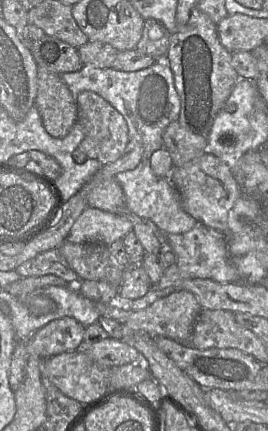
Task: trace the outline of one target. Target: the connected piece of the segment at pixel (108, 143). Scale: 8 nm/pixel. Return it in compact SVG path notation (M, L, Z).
M93 91L80 92L76 103L77 122L81 130L96 143L96 160L102 166L115 162L129 142L129 130L124 117Z

